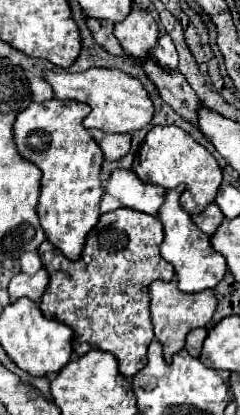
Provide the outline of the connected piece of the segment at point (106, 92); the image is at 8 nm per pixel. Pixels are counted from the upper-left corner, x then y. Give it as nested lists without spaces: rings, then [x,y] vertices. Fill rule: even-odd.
[[[93,67],[83,73],[47,71],[45,81],[53,87],[55,99],[79,101],[79,103],[87,103],[91,107],[91,113],[83,121],[83,127],[91,129],[91,135],[95,137],[97,145],[103,149],[105,161],[123,159],[131,149],[131,135],[129,133],[143,129],[153,119],[153,113],[155,113],[153,101],[149,99],[149,93],[145,91],[143,83],[123,71],[117,71],[117,69]],[[97,129],[101,129],[101,131],[97,131]],[[109,133],[121,133],[121,135],[109,135]]]

